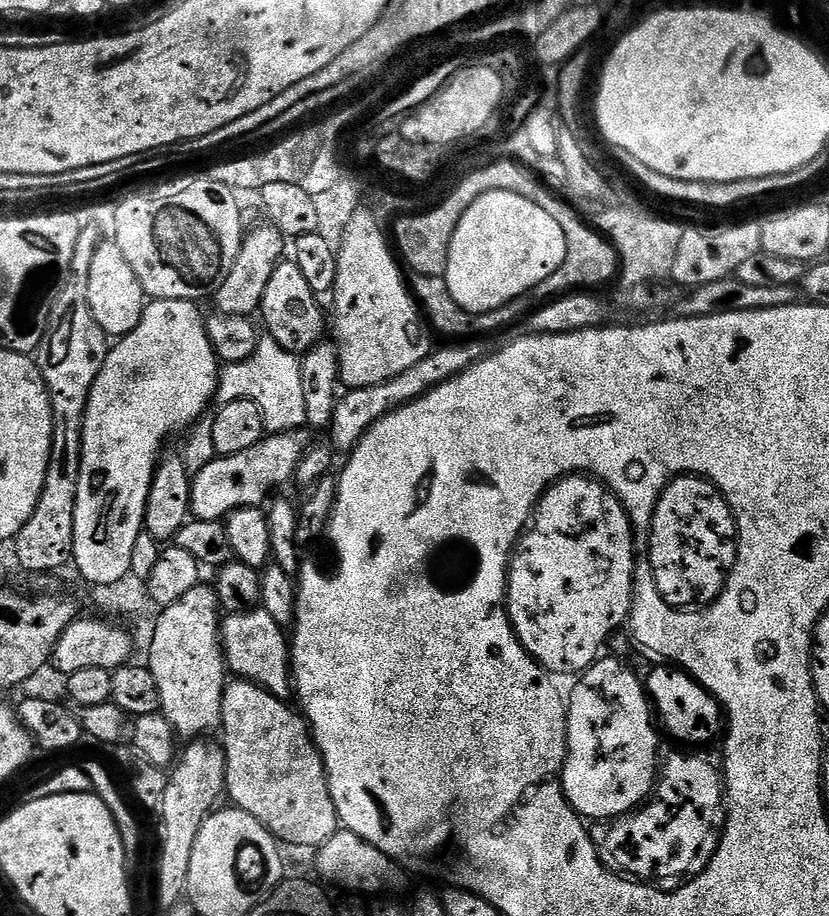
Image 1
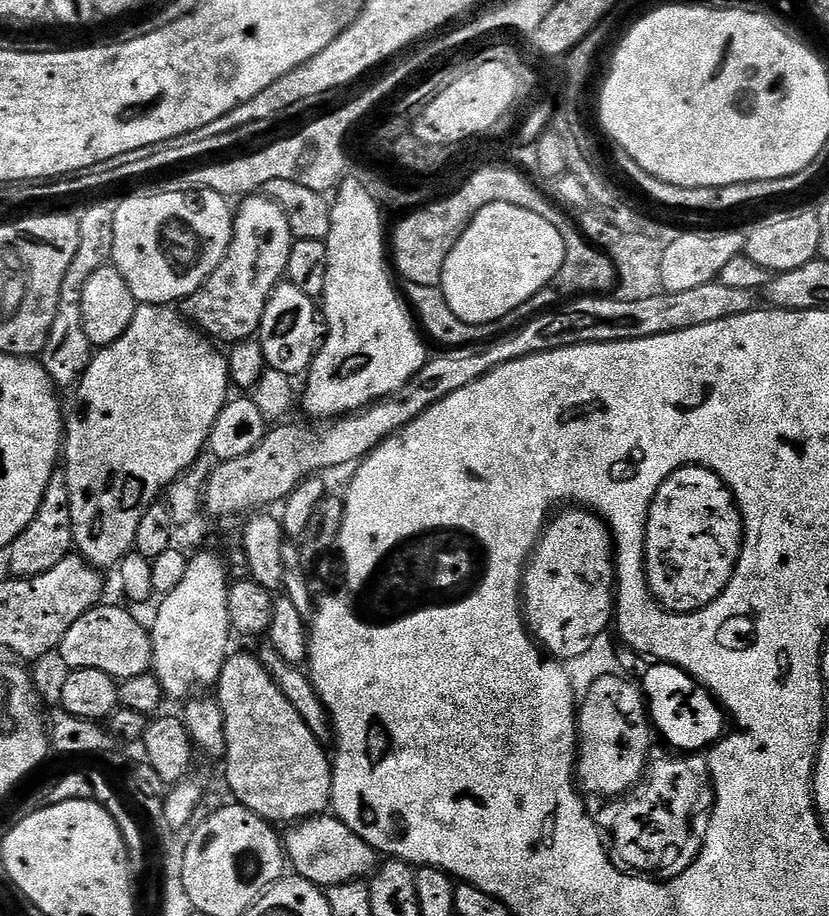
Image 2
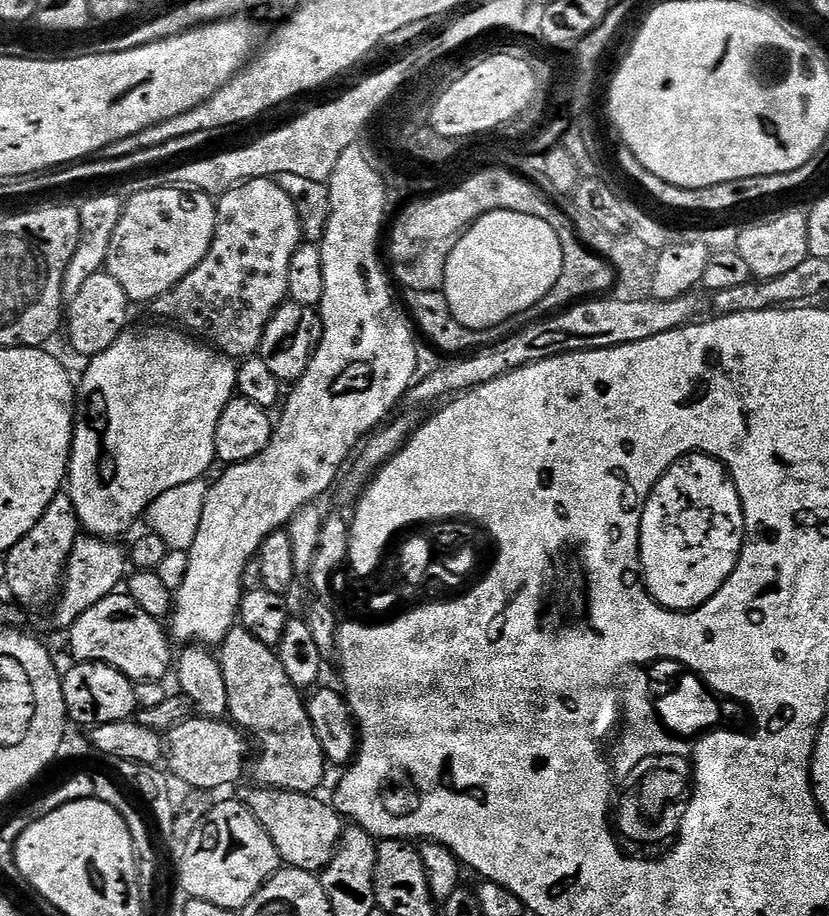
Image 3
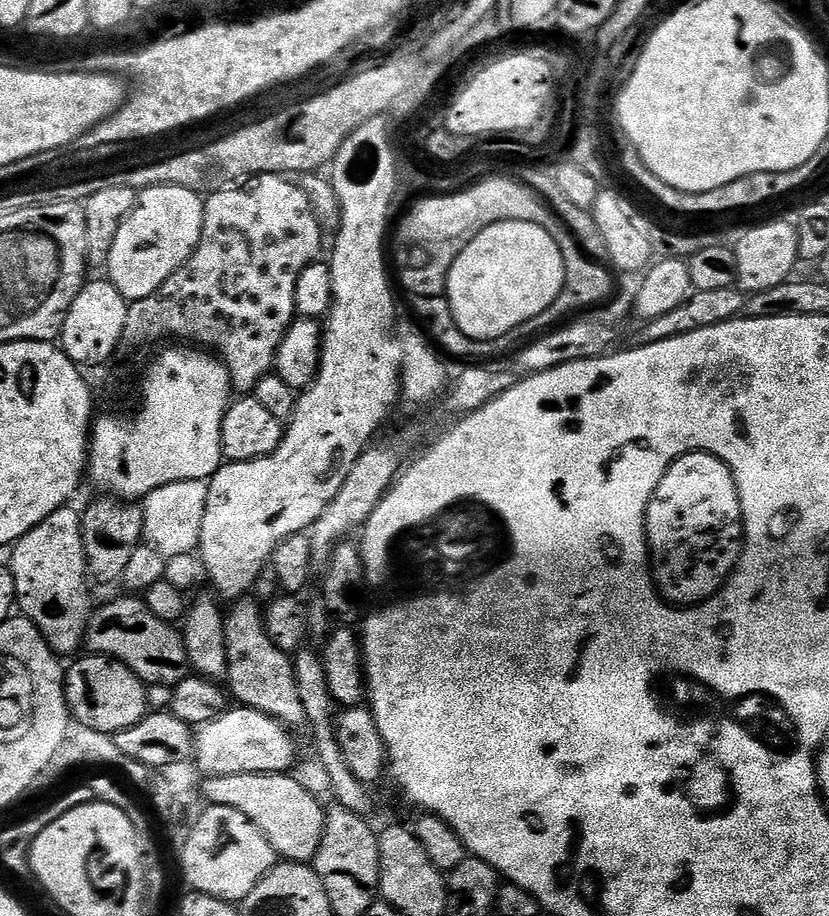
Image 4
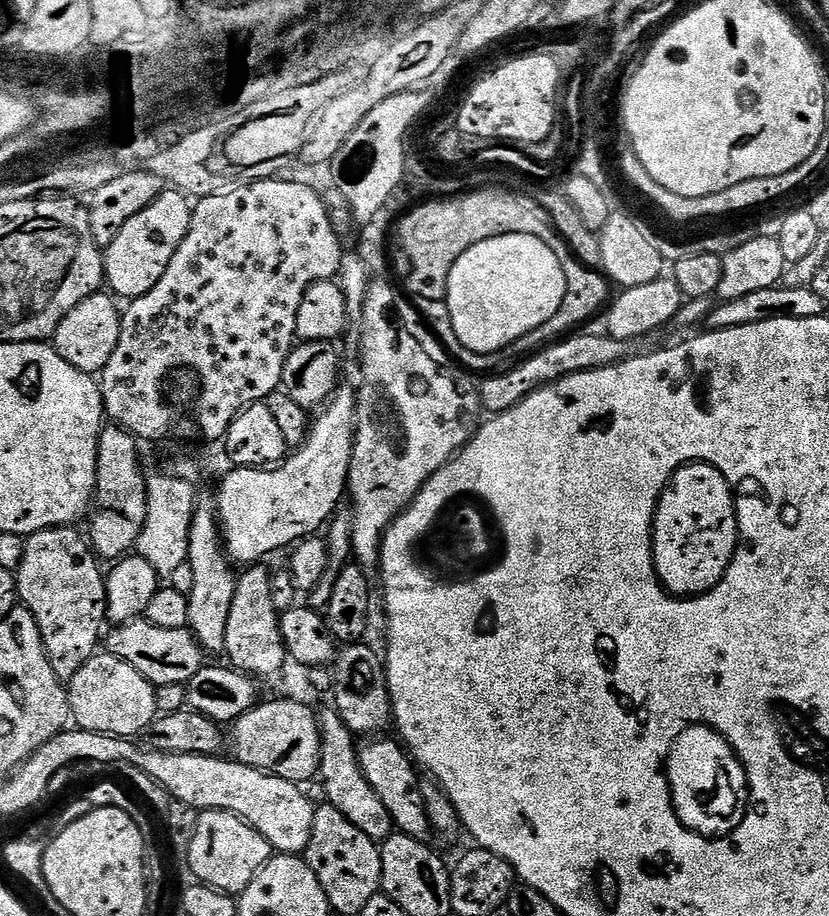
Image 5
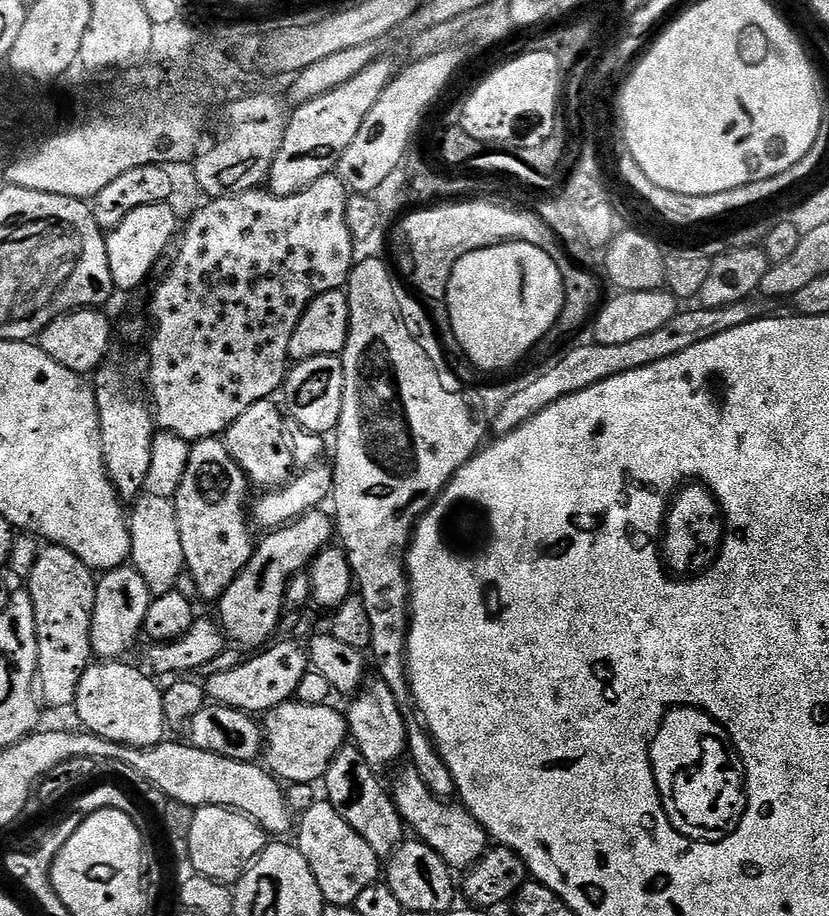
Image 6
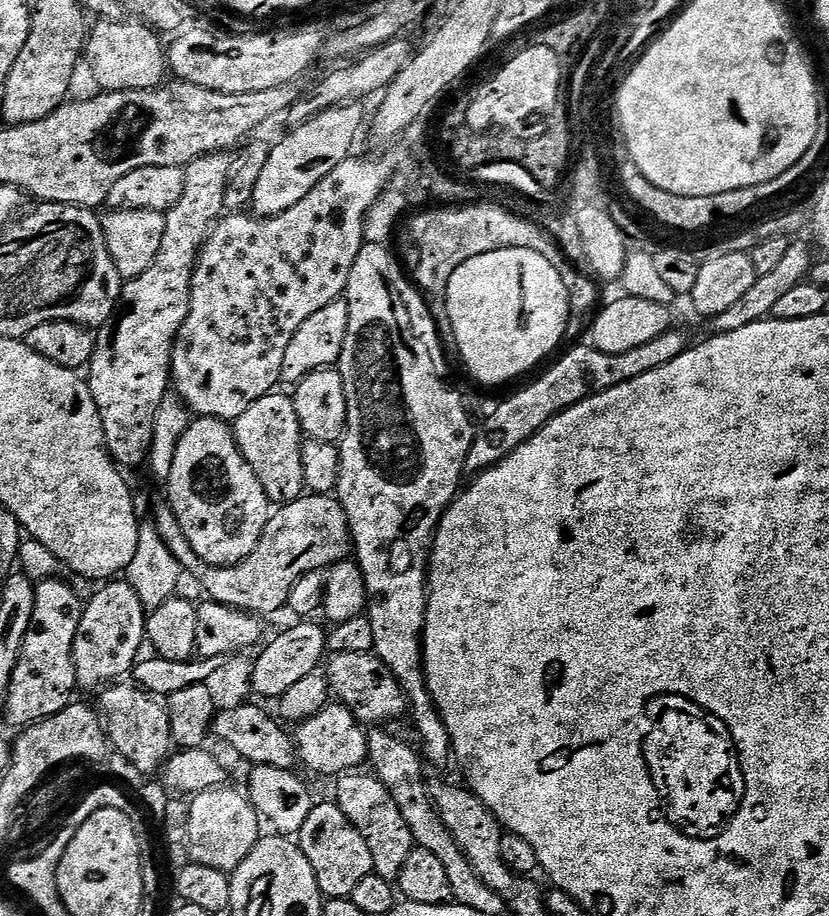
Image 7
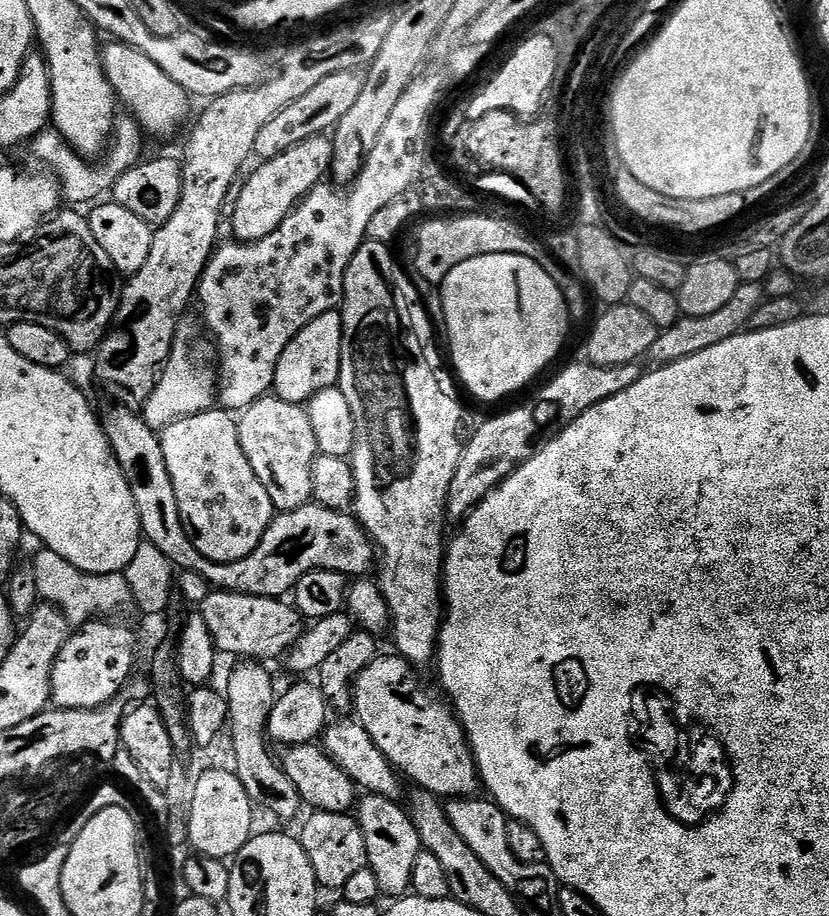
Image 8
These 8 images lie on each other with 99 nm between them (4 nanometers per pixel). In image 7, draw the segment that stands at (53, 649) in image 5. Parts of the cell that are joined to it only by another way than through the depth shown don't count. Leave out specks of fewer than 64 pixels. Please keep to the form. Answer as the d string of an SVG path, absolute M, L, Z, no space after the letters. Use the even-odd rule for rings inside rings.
M64 578L42 580L36 584L34 594L34 614L30 626L26 630L24 646L20 651L20 661L12 675L8 701L2 706L2 712L8 724L15 730L23 730L42 720L50 719L68 704L73 703L75 692L78 692L76 671L74 670L74 642L78 638L78 626L82 622L85 601L64 581Z

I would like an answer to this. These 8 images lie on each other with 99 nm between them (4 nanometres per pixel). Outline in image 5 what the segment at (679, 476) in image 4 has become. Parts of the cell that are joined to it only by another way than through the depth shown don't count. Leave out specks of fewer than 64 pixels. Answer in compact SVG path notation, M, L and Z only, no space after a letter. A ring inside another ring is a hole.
M699 462L678 468L660 495L660 501L656 503L656 517L652 519L652 565L656 568L656 577L660 579L664 591L677 598L703 596L705 592L718 586L739 543L736 498L724 475L712 464Z

